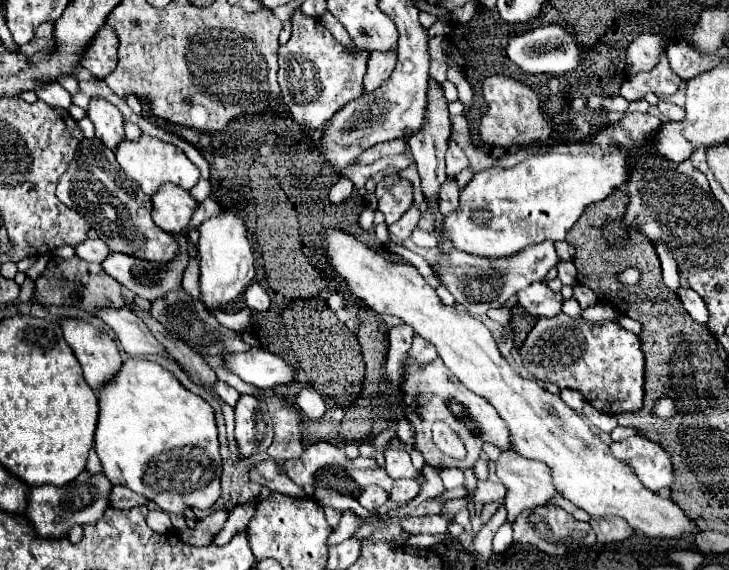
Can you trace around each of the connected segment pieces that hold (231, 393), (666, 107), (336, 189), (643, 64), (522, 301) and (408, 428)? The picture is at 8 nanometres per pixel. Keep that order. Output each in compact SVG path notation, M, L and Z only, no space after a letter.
M215 382L215 386L213 386L213 392L227 404L227 406L231 406L231 408L235 408L235 404L237 404L237 400L239 400L239 392L237 390L233 390L231 386L227 386L225 382Z
M659 100L659 102L657 102L657 108L659 108L659 112L661 112L667 120L683 120L683 118L685 118L683 108L681 108L681 106L675 106L675 104L671 104L671 102Z
M341 178L333 188L331 188L331 200L333 202L343 202L343 198L349 198L353 194L353 186L349 186L345 182L345 178Z
M641 34L627 46L627 72L639 74L657 66L661 50L667 46L659 34Z
M535 282L523 288L517 298L519 306L523 306L533 316L557 316L561 312L561 292L553 292L545 282Z
M403 418L398 422L396 434L402 442L414 444L414 432L411 423L407 419Z

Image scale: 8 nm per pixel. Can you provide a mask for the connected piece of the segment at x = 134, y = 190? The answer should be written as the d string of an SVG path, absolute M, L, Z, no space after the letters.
M93 138L79 144L65 176L59 178L57 198L69 208L77 210L113 252L159 264L169 264L173 258L177 258L177 238L153 224L151 198L141 192L135 180L121 172L115 154L101 140Z

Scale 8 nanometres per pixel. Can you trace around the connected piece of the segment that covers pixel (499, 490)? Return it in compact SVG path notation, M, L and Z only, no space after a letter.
M479 482L473 502L479 504L487 504L487 502L495 502L495 500L503 500L505 498L505 486L501 482L493 484L493 482Z

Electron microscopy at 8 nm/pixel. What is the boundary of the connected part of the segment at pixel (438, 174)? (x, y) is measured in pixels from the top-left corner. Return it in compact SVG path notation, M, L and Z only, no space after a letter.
M433 78L429 80L429 124L425 124L425 128L417 134L411 136L411 154L415 156L417 168L419 168L419 176L421 176L421 186L423 186L423 194L427 196L427 206L437 208L437 194L441 184L445 182L447 174L445 174L445 150L447 150L447 138L451 134L451 120L449 120L449 112L447 112L447 100L443 96L443 88L439 82L435 82Z

